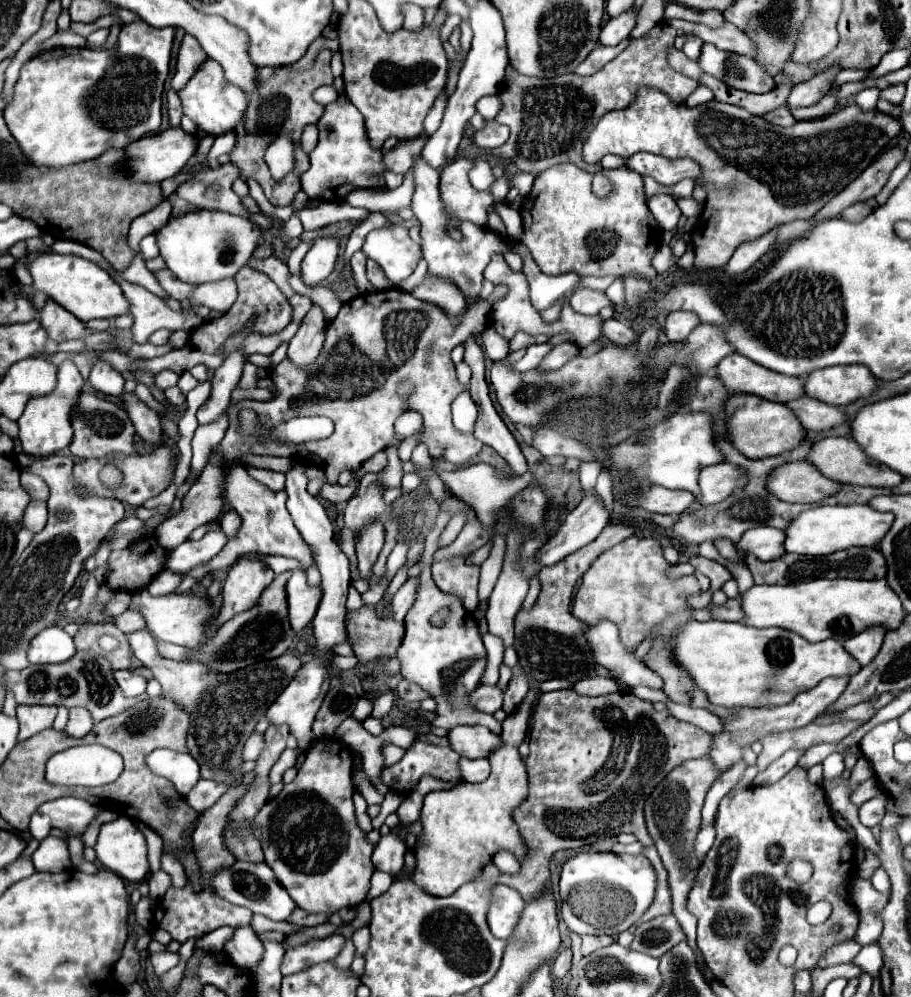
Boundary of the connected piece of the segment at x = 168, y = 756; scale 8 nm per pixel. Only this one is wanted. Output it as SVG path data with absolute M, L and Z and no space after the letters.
M155 750L147 756L147 766L159 776L169 778L175 789L185 797L199 782L200 766L191 758L191 754L179 754L173 750Z

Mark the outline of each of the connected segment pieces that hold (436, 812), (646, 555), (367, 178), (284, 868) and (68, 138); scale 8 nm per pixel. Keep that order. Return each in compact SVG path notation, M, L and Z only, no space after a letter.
M539 688L529 690L525 702L517 708L517 712L513 712L511 716L507 716L503 720L503 730L501 730L501 748L495 748L489 754L489 764L491 764L491 774L485 782L479 784L461 784L453 790L441 790L441 792L429 792L425 796L425 804L421 810L421 824L423 824L423 836L415 848L415 858L417 858L417 868L413 870L413 882L427 894L431 896L451 896L461 884L471 882L473 874L479 872L489 860L491 856L499 850L499 848L507 848L511 852L515 852L517 858L521 858L523 854L523 842L521 836L517 832L517 824L511 818L511 810L527 796L527 774L525 774L525 766L521 762L519 756L519 744L523 742L523 738L527 736L527 728L529 728L529 710L535 702L539 694Z
M627 538L619 542L617 546L605 550L593 564L591 568L583 574L581 586L575 594L575 602L571 606L571 614L585 622L585 624L597 624L601 618L607 618L619 626L619 636L621 642L629 648L635 650L639 642L649 636L651 628L659 624L655 642L651 652L645 656L645 664L651 666L665 682L663 692L679 704L695 706L695 708L707 708L709 710L709 700L705 694L691 682L691 678L681 672L681 668L669 658L671 656L671 638L673 632L683 626L685 622L691 620L687 614L689 606L685 602L687 594L697 594L699 584L695 576L689 578L677 578L671 580L665 576L665 570L669 564L663 558L661 544L655 538Z
M331 102L325 106L325 114L317 122L319 126L319 142L309 154L311 166L301 174L303 192L311 200L345 200L349 192L361 188L383 190L385 188L385 172L387 166L383 162L383 152L369 144L369 136L365 132L365 118L361 112L349 102Z
M327 738L315 742L307 750L305 764L299 768L295 780L283 786L283 790L259 810L249 826L249 832L261 840L265 862L273 868L277 880L295 904L307 912L337 912L339 908L353 908L361 904L367 896L371 874L375 872L371 862L373 844L367 838L367 832L359 828L353 812L351 760L353 752L345 744Z
M133 20L131 24L125 24L121 28L117 46L111 50L89 50L89 48L53 48L47 50L39 56L33 56L31 60L27 60L21 68L21 76L15 84L15 92L13 92L13 100L11 104L3 110L5 122L13 134L13 138L17 140L17 144L21 146L23 154L37 166L67 166L67 164L77 164L83 160L91 160L101 156L105 150L109 148L125 148L129 142L135 142L151 132L157 132L161 126L161 94L163 94L163 84L167 80L169 74L169 60L171 60L171 48L173 48L173 38L175 38L175 28L153 28L149 24L145 24L143 20Z

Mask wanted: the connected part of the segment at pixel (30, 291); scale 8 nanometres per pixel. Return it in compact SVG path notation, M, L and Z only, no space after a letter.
M47 250L47 252L37 254L31 260L29 272L33 276L33 284L21 286L21 292L25 296L33 296L35 292L45 292L47 298L61 304L81 322L89 322L93 318L113 318L113 316L127 314L129 310L129 302L125 300L119 284L113 282L113 278L105 270L101 270L97 264L85 258L79 258L73 254L57 254L57 252Z

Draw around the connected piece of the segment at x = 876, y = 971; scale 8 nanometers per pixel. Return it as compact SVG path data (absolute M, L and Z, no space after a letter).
M879 943L863 947L852 963L857 966L866 963L866 970L871 972L871 976L880 976L883 960Z

